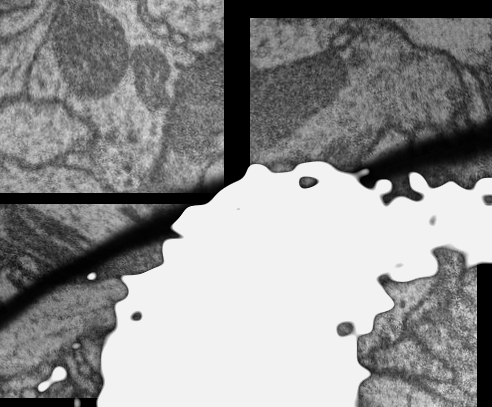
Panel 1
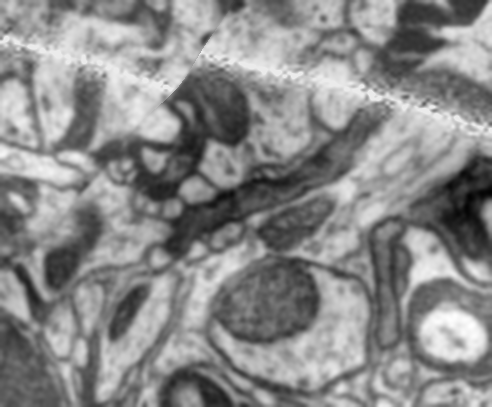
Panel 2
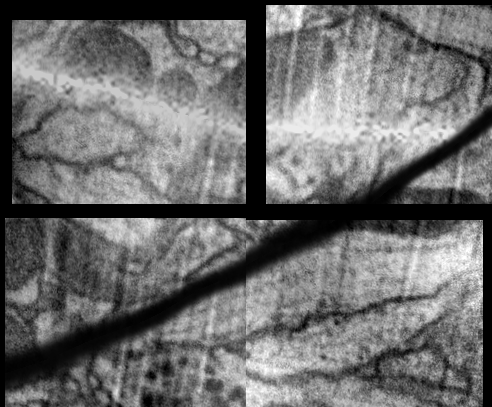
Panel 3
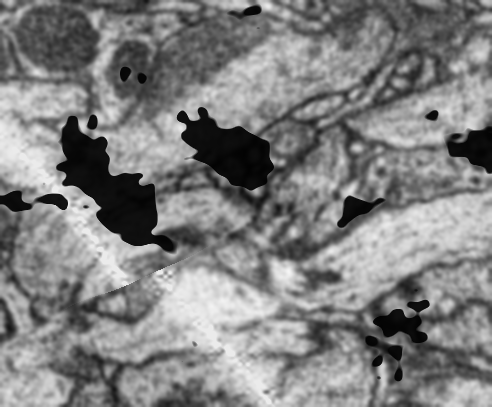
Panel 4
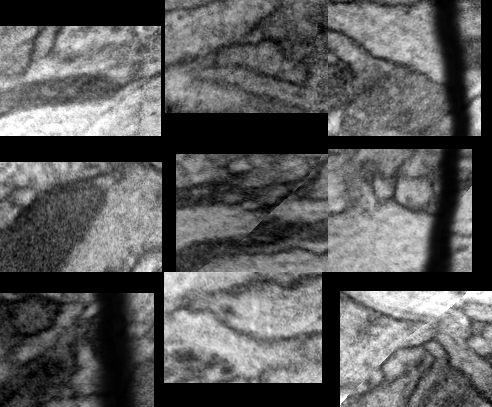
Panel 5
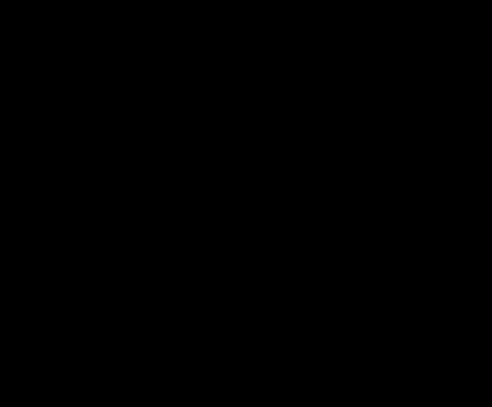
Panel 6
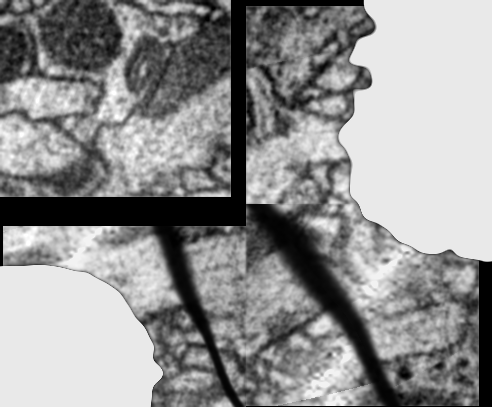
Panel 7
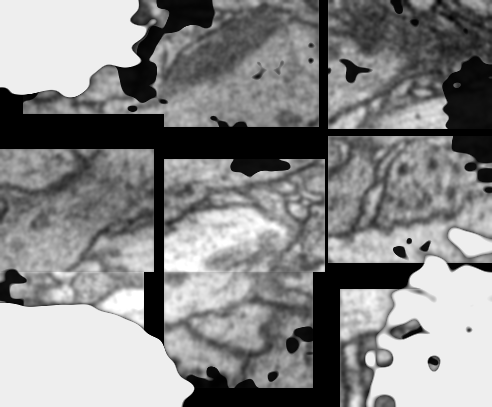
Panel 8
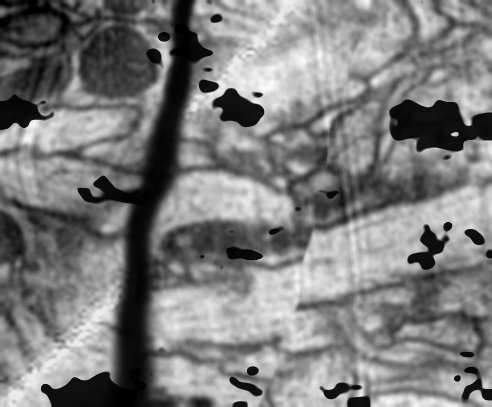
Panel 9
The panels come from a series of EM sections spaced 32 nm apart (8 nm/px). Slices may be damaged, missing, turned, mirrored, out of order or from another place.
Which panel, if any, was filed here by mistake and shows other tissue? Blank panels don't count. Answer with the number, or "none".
2

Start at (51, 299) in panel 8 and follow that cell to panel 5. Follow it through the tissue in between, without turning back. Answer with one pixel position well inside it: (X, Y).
(410, 191)

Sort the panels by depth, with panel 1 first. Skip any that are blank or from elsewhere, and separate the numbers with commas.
1, 3, 5, 9, 7, 4, 8

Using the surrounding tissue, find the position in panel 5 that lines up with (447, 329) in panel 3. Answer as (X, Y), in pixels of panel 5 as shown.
(284, 23)

